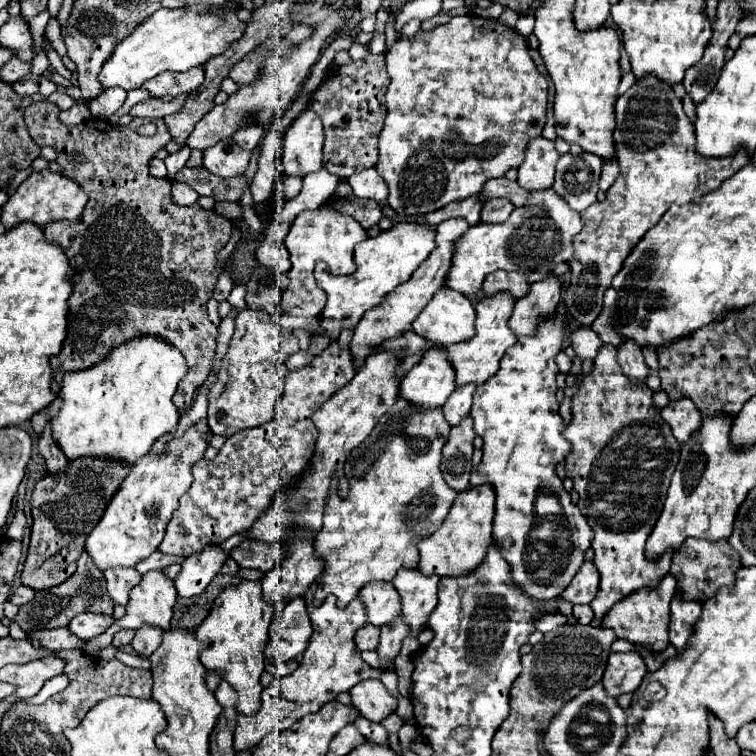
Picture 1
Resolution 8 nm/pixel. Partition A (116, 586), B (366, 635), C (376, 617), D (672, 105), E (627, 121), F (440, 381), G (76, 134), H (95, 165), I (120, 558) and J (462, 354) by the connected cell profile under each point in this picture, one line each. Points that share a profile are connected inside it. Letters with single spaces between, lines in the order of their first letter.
A
B
C
D E
F
G H
I
J

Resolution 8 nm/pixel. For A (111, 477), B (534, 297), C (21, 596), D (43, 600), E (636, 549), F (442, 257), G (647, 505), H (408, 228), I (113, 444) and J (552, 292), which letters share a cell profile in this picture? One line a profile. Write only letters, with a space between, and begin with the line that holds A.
A
B J
C
D
E G
F
H
I

